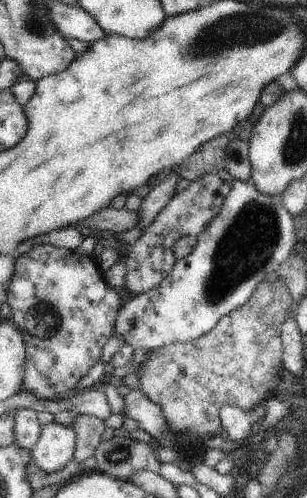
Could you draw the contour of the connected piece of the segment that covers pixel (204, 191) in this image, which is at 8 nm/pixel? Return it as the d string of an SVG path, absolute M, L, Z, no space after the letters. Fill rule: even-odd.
M226 169L207 174L197 181L191 182L188 188L176 193L158 216L147 226L143 234L132 246L126 258L127 273L124 285L128 292L140 293L156 288L170 274L176 261L173 251L174 243L185 236L198 236L220 212L226 195L230 190L232 173Z

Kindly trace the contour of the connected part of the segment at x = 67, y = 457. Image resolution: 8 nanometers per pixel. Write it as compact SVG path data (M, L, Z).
M56 421L42 426L37 443L31 450L31 464L42 472L60 470L73 459L77 434L75 428Z

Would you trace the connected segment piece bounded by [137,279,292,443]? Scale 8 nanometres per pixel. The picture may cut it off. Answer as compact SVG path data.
M282 279L260 281L242 306L223 316L207 333L185 343L174 343L146 352L145 363L137 370L139 389L148 400L160 405L162 416L176 432L194 432L201 437L216 438L217 443L223 431L221 412L235 407L247 411L273 396L285 369L281 334L290 306L290 291Z

